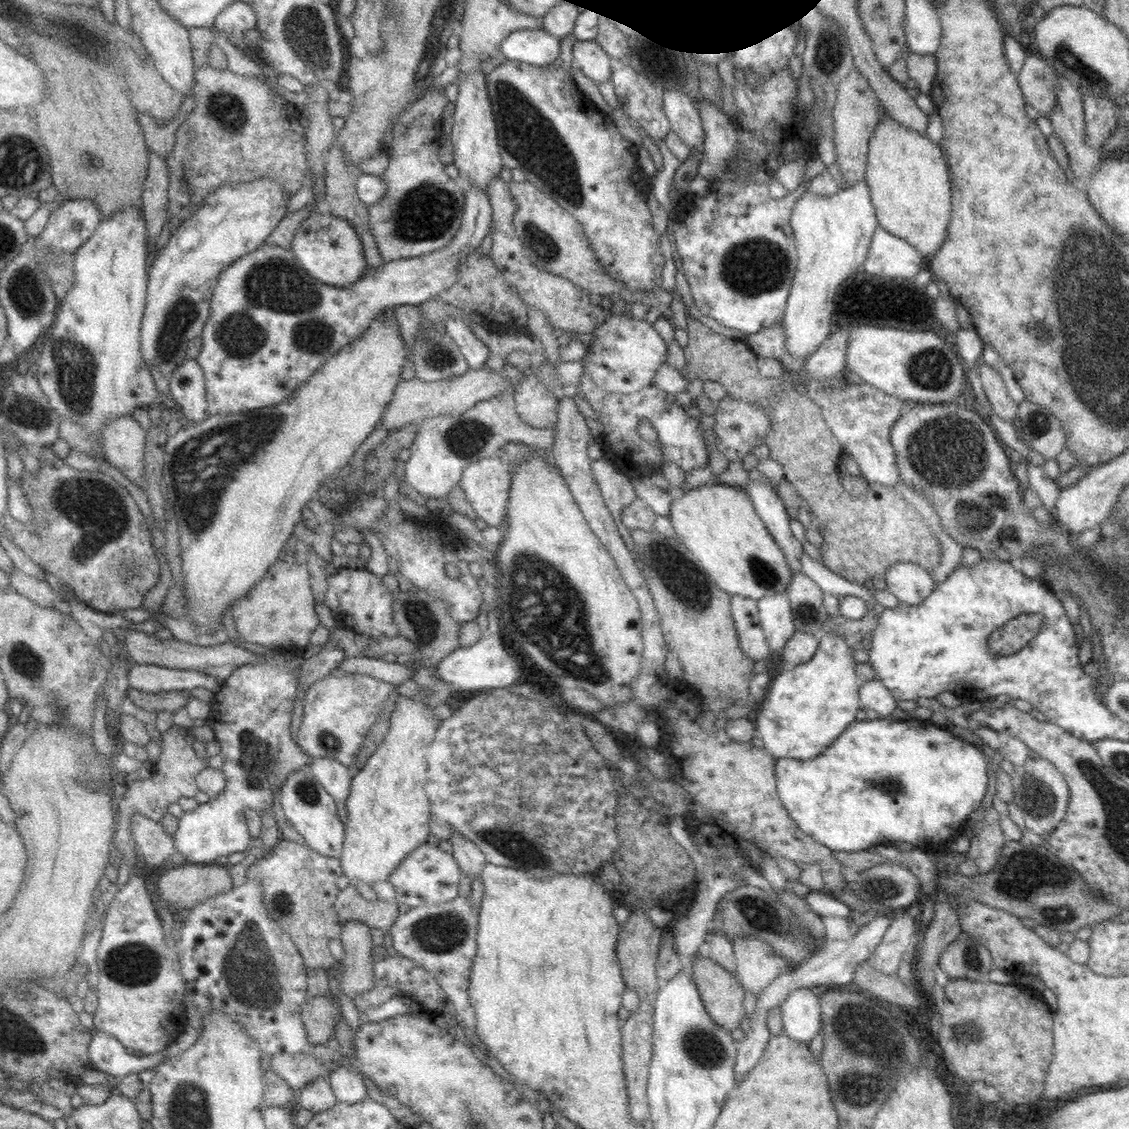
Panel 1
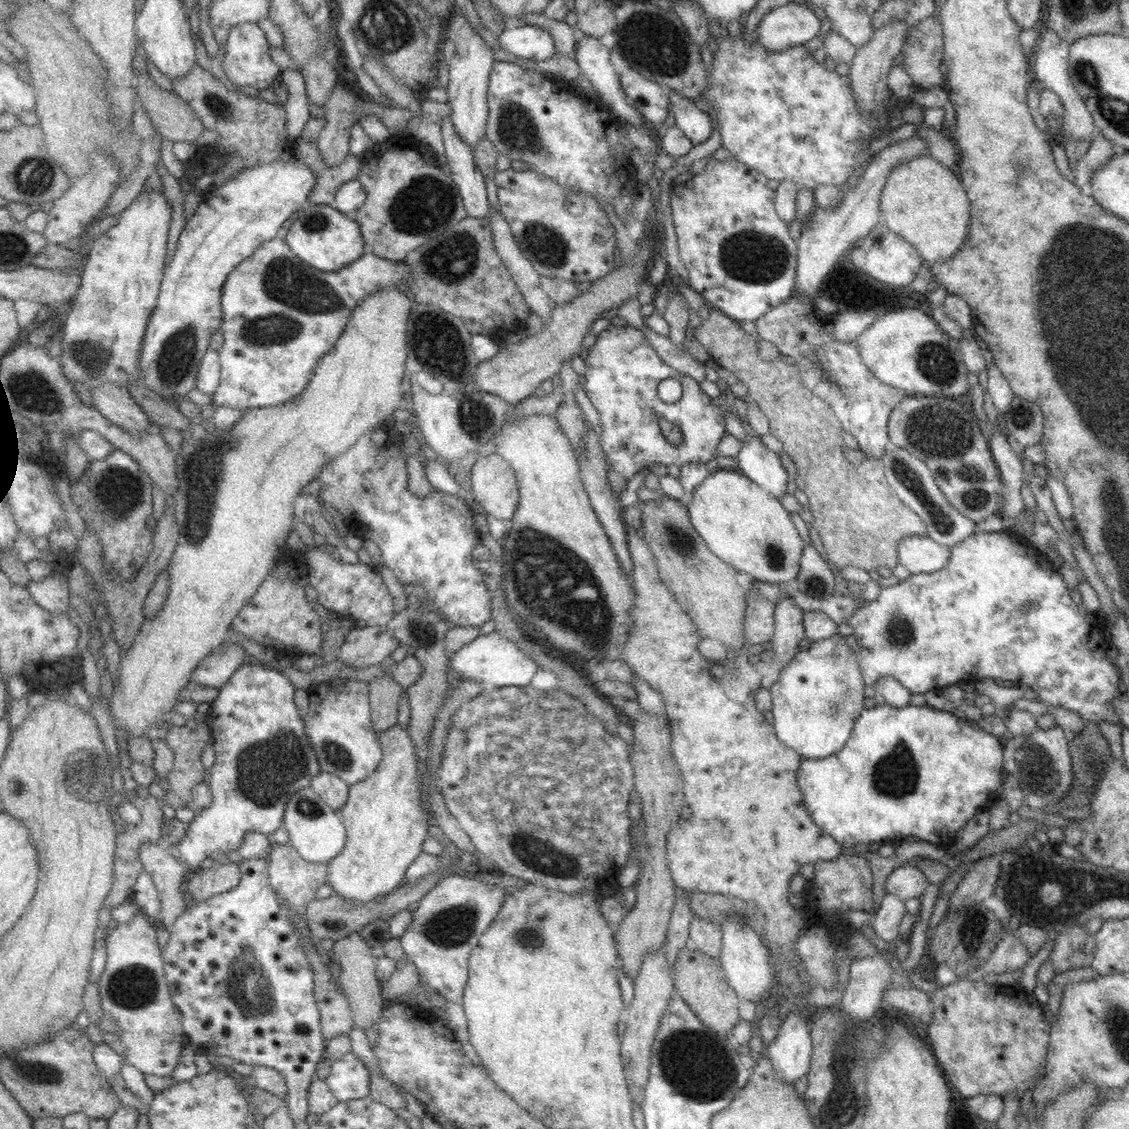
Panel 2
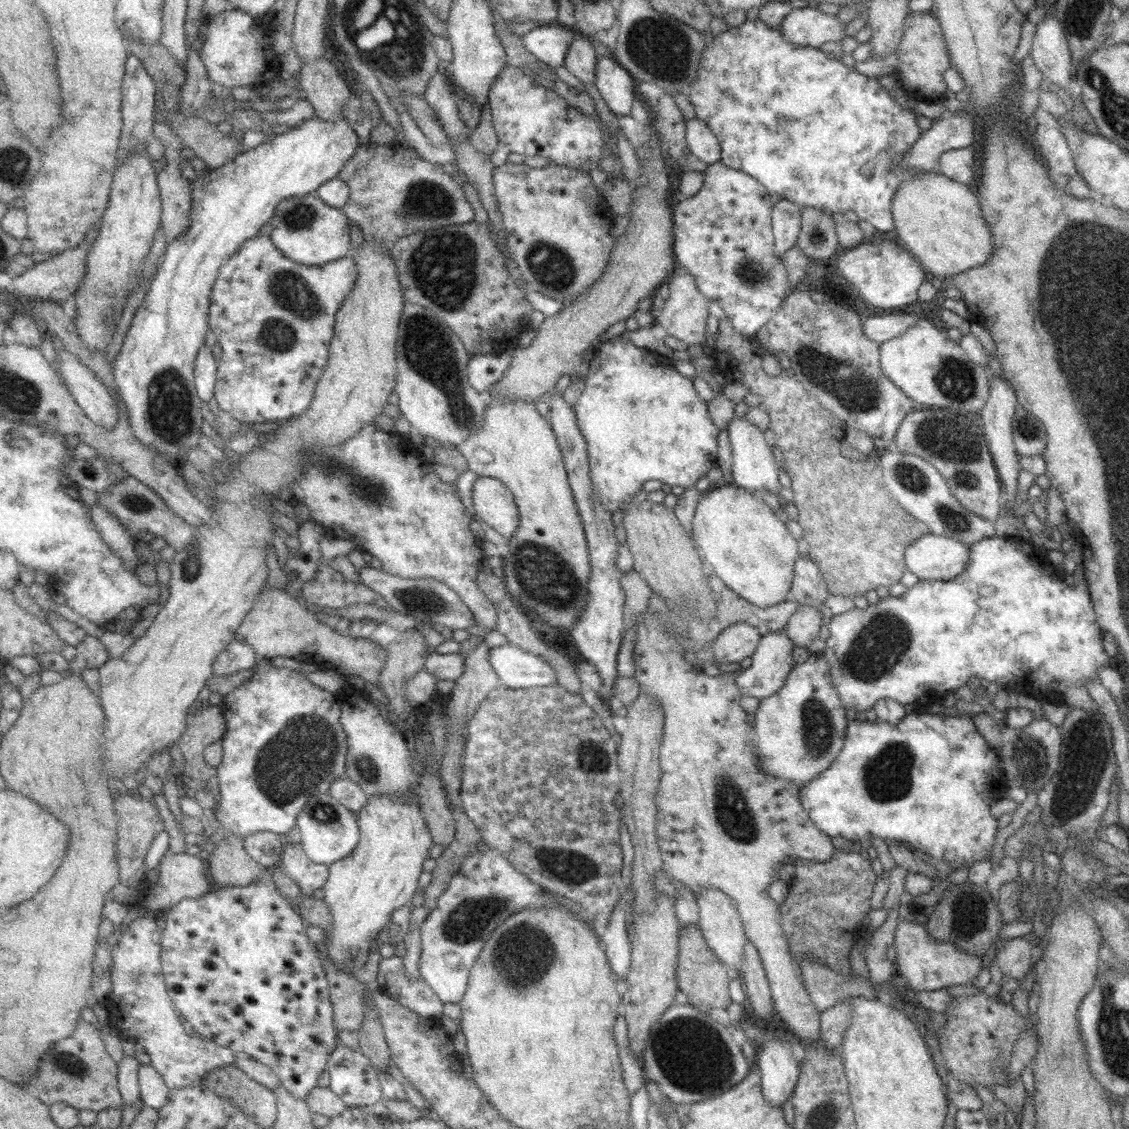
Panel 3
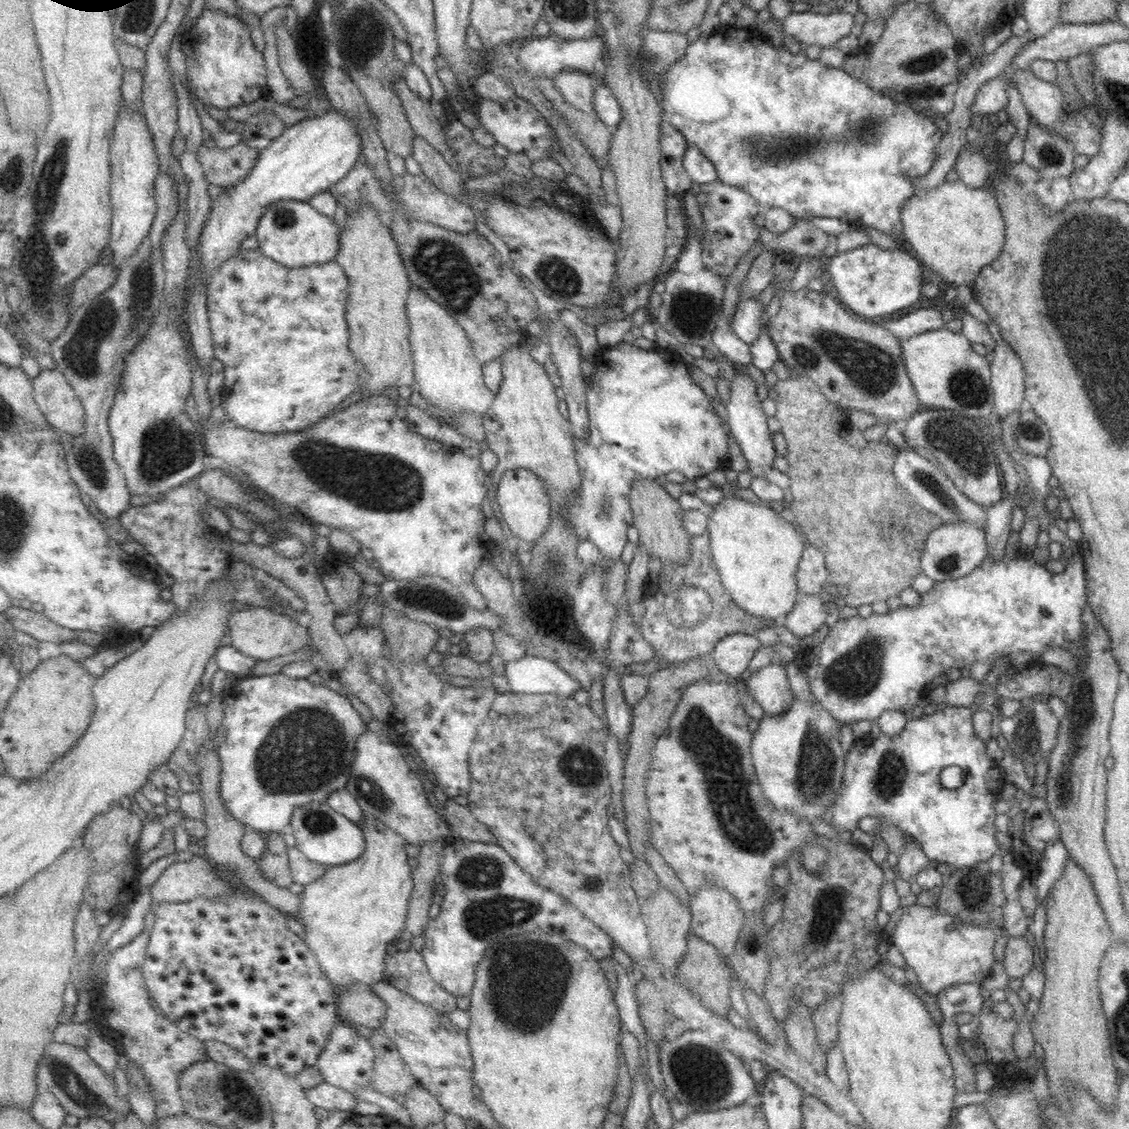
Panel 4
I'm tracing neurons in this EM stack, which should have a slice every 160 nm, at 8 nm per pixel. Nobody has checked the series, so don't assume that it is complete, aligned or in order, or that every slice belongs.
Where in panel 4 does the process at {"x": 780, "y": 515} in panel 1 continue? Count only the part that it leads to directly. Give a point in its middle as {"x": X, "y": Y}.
{"x": 747, "y": 423}

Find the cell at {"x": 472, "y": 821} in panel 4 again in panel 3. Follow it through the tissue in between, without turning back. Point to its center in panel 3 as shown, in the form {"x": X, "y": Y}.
{"x": 467, "y": 839}

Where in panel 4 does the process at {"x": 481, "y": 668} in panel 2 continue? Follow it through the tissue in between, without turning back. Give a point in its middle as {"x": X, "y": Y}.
{"x": 527, "y": 674}

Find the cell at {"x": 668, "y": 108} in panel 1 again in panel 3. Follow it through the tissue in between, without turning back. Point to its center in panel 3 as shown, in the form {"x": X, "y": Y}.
{"x": 702, "y": 143}

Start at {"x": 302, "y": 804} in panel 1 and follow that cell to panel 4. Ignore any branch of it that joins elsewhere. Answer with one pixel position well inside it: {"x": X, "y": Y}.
{"x": 321, "y": 835}

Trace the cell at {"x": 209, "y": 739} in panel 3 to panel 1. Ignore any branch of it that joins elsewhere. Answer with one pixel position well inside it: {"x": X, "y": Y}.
{"x": 176, "y": 776}

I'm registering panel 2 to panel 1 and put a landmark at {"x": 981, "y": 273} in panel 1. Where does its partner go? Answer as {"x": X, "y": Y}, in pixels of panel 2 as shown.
{"x": 978, "y": 274}

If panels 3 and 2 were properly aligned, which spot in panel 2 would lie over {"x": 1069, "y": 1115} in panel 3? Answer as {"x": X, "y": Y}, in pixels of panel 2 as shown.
{"x": 1074, "y": 1111}

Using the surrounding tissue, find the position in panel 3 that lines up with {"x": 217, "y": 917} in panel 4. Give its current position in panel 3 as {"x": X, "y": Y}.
{"x": 229, "y": 918}

